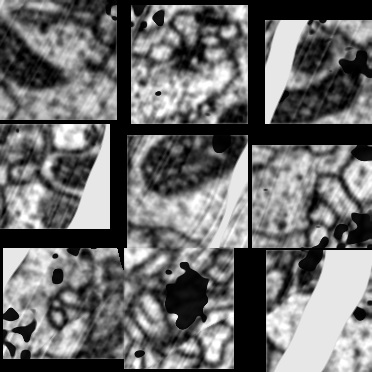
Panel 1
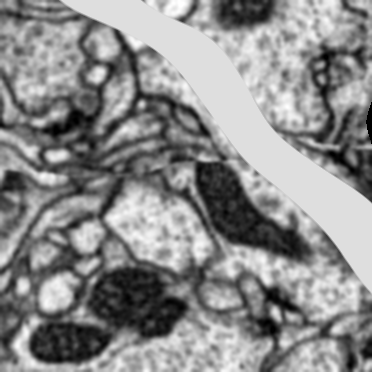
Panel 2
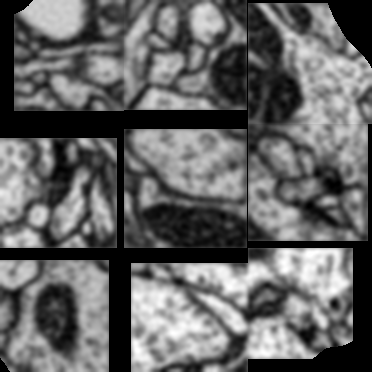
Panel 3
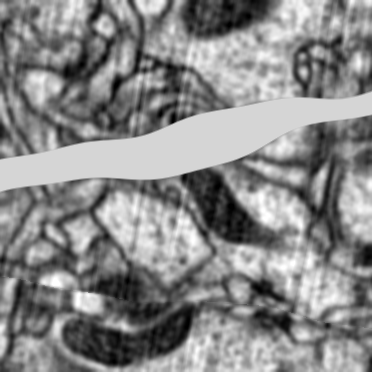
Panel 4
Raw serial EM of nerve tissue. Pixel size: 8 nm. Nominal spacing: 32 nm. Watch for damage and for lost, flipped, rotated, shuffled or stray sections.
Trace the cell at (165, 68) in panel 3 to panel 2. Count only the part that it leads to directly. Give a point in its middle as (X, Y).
(85, 237)

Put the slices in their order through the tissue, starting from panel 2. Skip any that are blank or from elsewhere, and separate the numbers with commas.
2, 3, 4, 1

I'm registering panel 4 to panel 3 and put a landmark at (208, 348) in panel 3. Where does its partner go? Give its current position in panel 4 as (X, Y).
(307, 137)

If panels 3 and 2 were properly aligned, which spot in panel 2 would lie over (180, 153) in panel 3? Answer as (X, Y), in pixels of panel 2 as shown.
(161, 229)

